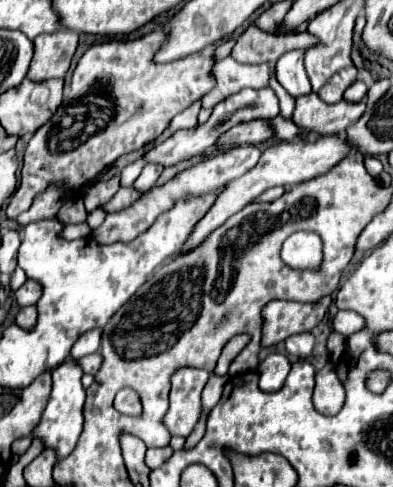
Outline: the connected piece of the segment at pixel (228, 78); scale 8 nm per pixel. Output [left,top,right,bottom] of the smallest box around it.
[202,57,272,107]

